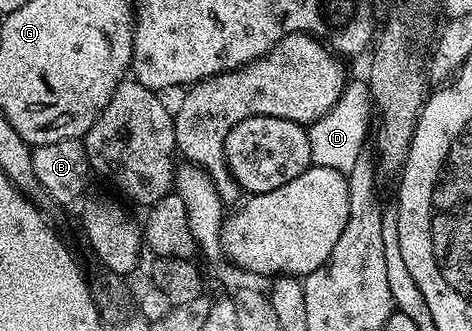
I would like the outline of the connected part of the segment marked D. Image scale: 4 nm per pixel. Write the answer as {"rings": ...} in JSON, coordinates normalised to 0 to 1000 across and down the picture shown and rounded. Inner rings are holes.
{"rings":[[[742,242],[733,254],[731,272],[718,287],[710,317],[653,381],[663,498],[701,505],[710,517],[735,529],[744,517],[744,505],[752,505],[761,468],[775,459],[773,411],[780,402],[784,411],[786,356],[792,341],[790,299],[782,287],[780,242]]]}

